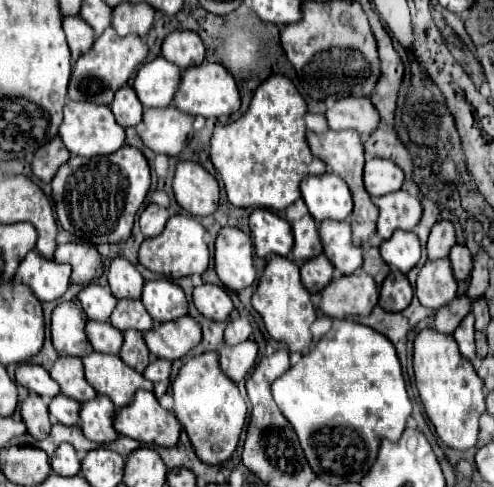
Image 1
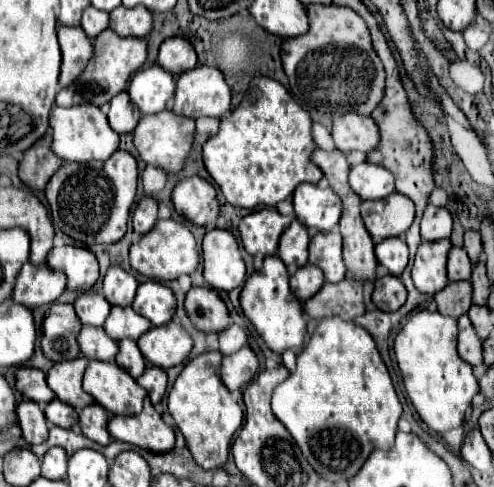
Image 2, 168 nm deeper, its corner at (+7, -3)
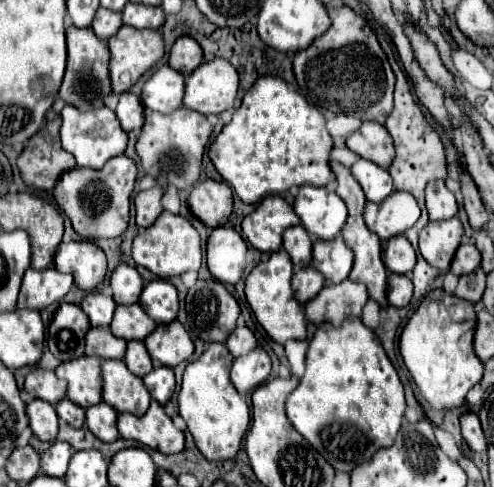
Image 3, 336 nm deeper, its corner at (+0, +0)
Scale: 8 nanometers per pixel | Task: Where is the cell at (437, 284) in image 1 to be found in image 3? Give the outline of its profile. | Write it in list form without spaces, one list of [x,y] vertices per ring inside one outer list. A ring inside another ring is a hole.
[[[457,217],[441,223],[429,221],[419,233],[419,251],[431,267],[447,273],[451,267],[451,259],[461,243],[461,237],[463,225]]]

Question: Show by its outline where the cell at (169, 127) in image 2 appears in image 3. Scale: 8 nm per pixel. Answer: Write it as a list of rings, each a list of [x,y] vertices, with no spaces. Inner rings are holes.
[[[179,107],[169,115],[149,113],[135,149],[137,155],[141,157],[145,173],[153,175],[161,187],[173,185],[177,189],[187,189],[199,179],[201,157],[205,145],[209,143],[209,137],[211,137],[211,125],[207,117],[187,107]]]

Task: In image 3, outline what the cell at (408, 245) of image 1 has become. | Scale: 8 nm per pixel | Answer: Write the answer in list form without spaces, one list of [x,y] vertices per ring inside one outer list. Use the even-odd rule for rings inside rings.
[[[395,235],[385,241],[381,259],[391,273],[409,273],[415,267],[415,249],[405,235]]]

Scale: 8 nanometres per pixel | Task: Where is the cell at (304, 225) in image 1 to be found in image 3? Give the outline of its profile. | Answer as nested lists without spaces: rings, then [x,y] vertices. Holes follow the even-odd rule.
[[[301,225],[289,227],[283,233],[283,249],[289,253],[295,269],[309,267],[311,247],[313,247],[313,239],[311,239],[311,235],[307,235],[305,227],[301,227]]]

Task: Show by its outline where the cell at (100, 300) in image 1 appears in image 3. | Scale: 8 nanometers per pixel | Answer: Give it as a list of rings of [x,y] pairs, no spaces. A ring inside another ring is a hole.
[[[91,291],[81,301],[81,309],[87,313],[91,325],[95,325],[95,327],[97,325],[107,327],[113,319],[115,307],[117,307],[117,303],[113,301],[113,297],[107,293],[101,293],[101,291]]]

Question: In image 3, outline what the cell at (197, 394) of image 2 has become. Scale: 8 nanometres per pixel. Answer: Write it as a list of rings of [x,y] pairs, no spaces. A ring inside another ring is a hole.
[[[211,343],[209,349],[197,361],[187,365],[179,391],[179,415],[185,419],[197,449],[209,461],[235,459],[241,439],[251,421],[247,403],[241,399],[233,383],[229,381],[231,363],[233,355],[229,355],[227,347],[223,343]]]

